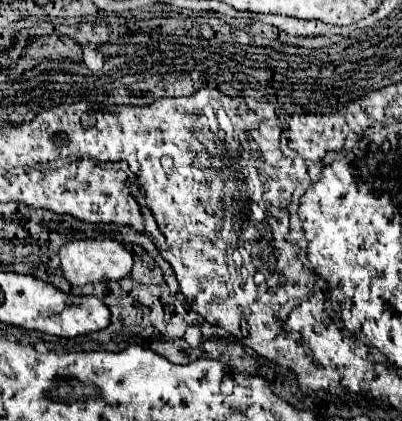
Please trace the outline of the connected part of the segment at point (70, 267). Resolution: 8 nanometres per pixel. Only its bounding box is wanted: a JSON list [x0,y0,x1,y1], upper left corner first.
[60,240,132,286]

